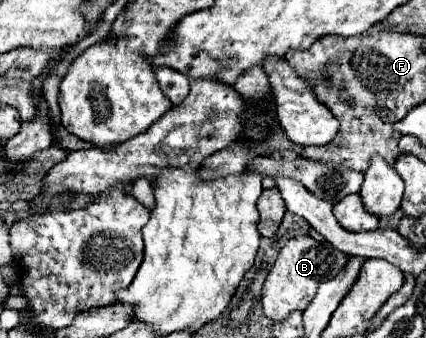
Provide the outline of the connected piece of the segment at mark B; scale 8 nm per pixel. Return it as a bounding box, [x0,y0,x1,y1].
[262,236,346,320]

